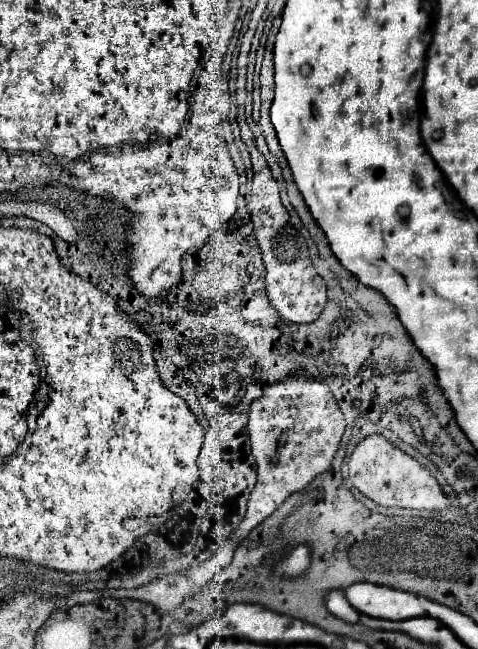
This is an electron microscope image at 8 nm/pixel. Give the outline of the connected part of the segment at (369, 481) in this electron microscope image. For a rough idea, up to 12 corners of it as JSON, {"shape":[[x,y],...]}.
{"shape":[[372,434],[350,482],[380,506],[446,510],[434,476]]}

